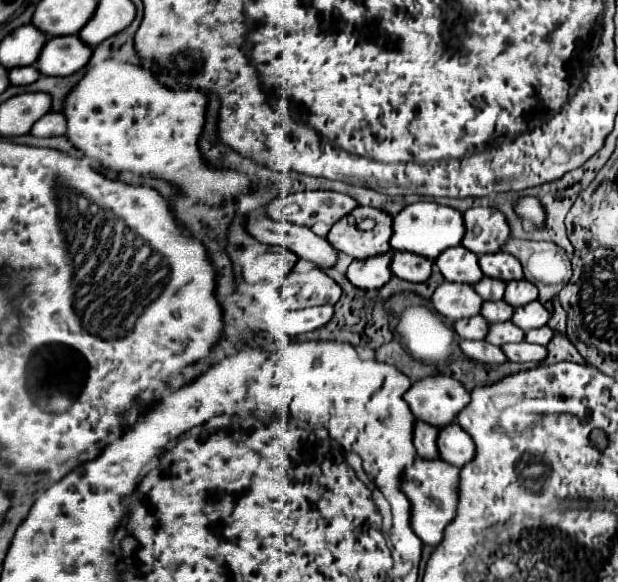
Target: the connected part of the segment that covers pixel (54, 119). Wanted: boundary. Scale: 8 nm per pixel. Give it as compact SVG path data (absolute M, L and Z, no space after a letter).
M49 112L45 114L43 118L39 118L33 128L31 128L31 134L33 136L39 136L39 138L51 138L51 136L63 136L67 126L65 126L65 118L63 114L59 112Z

